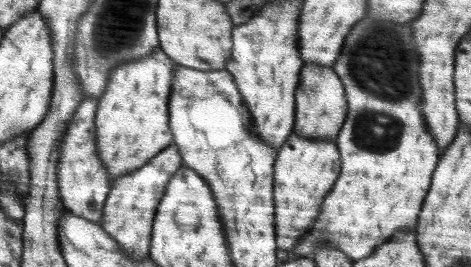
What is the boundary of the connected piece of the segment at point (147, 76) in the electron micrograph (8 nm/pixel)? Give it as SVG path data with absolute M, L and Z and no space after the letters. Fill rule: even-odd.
M159 47L146 58L126 62L114 70L114 75L109 82L108 91L101 98L100 110L97 116L97 134L101 159L109 167L113 181L116 178L126 177L136 170L144 167L166 147L173 144L173 133L169 126L169 100L172 94L174 69L177 63L170 59Z

